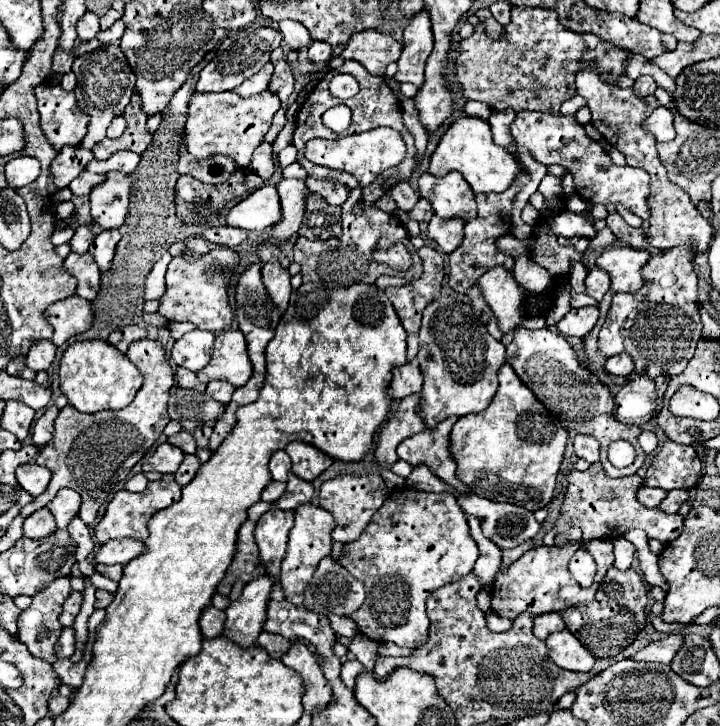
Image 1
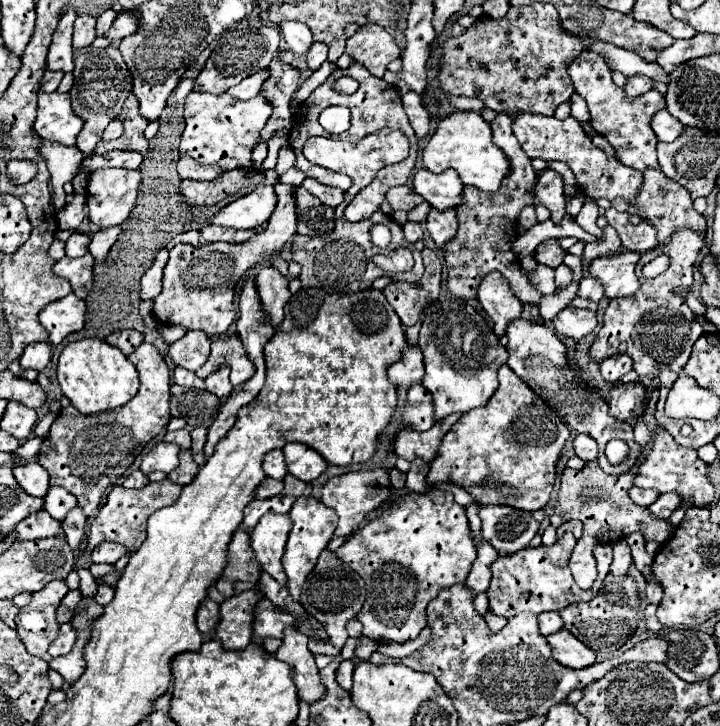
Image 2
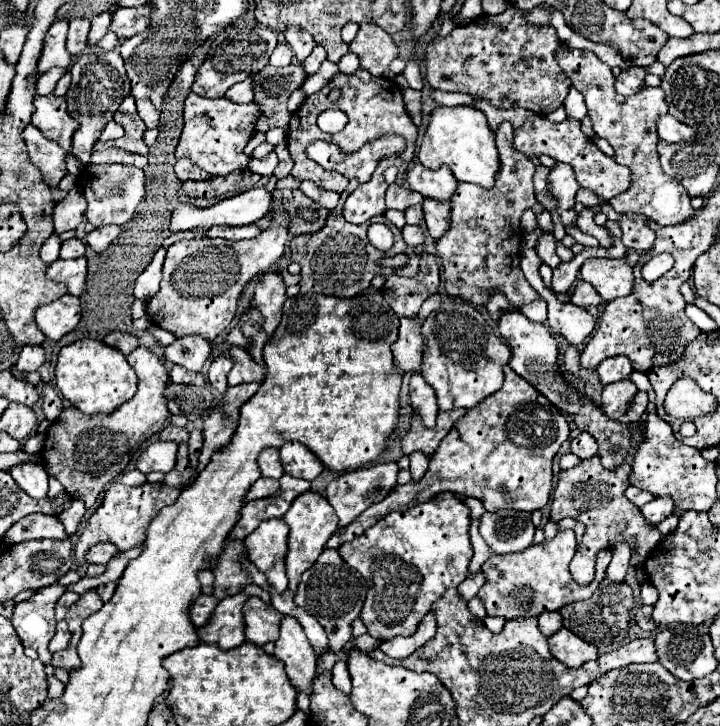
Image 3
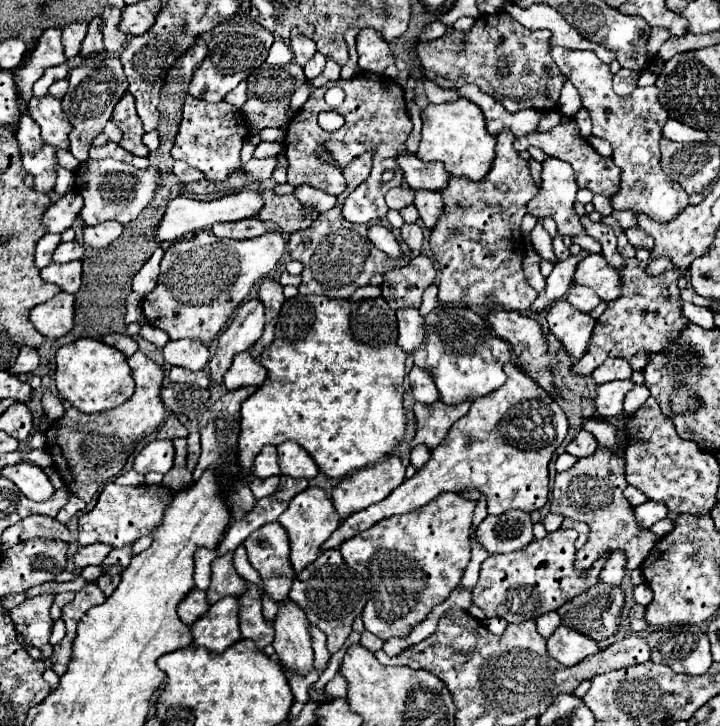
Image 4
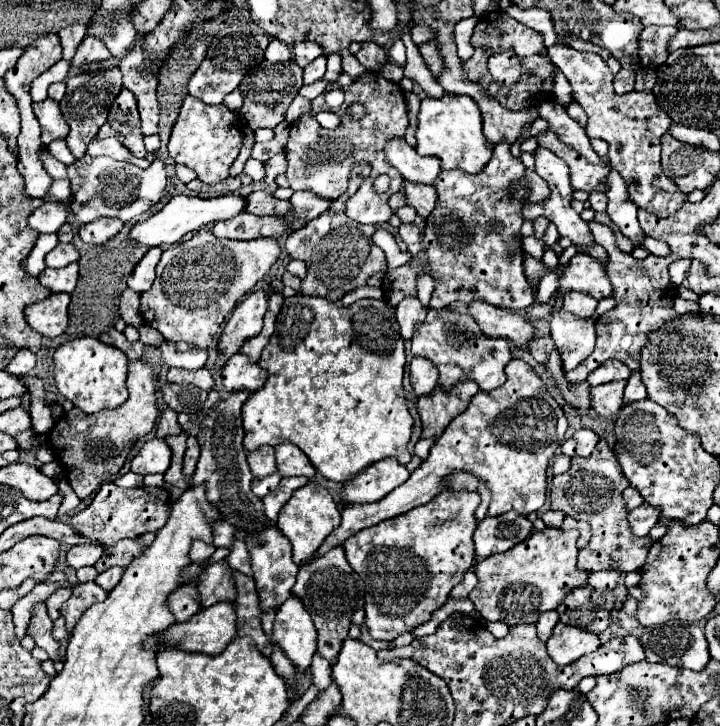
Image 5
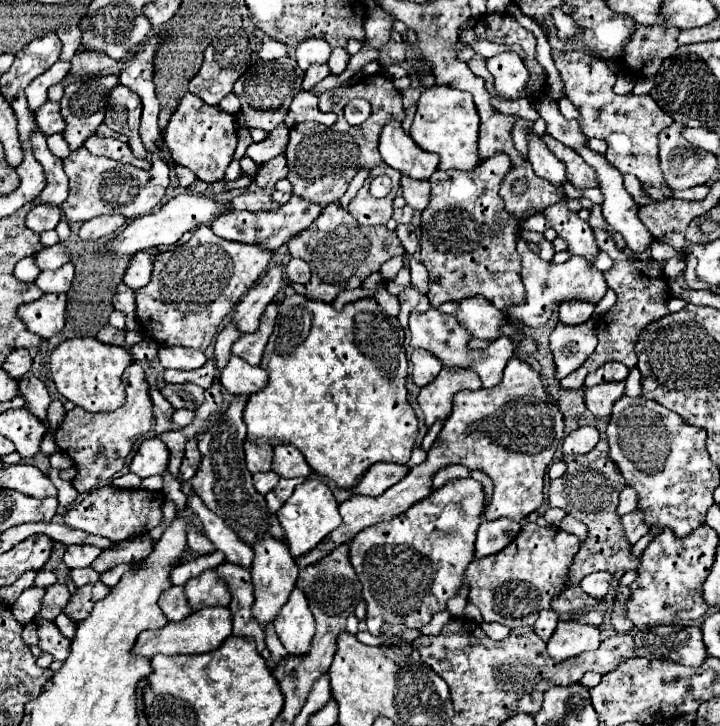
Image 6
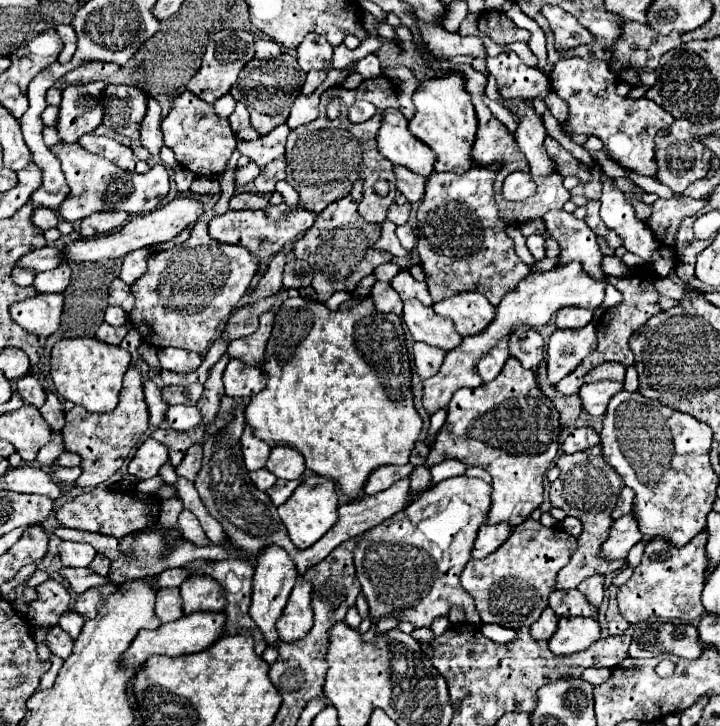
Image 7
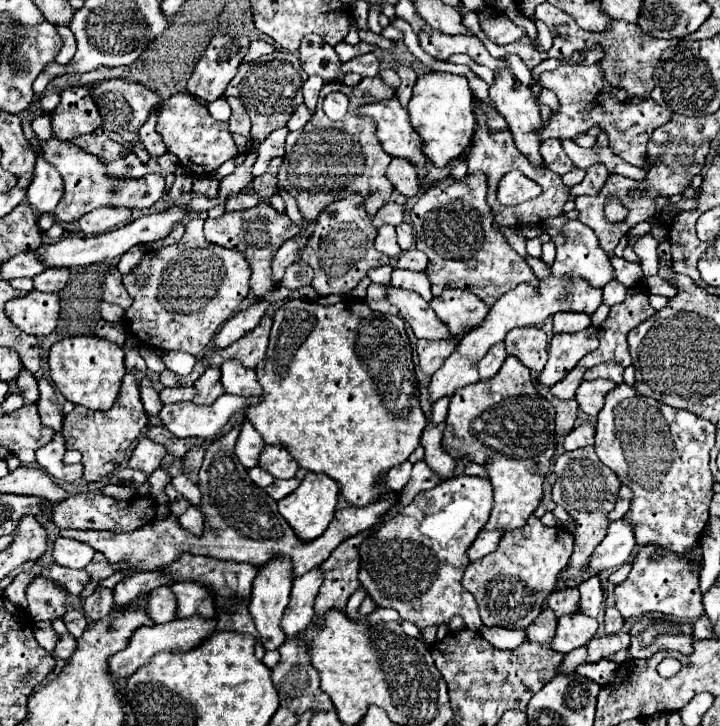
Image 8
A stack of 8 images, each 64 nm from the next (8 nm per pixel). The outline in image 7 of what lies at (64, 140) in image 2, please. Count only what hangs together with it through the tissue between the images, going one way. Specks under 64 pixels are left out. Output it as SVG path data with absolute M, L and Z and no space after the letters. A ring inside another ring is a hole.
M46 106L46 110L40 114L42 124L56 128L56 124L58 124L58 112L60 112L58 106Z

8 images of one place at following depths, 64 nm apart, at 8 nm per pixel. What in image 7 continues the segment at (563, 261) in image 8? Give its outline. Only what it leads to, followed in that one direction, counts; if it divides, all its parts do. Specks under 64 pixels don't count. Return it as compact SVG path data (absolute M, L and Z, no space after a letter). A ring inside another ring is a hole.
M550 210L544 214L546 230L562 246L560 266L572 260L580 260L582 268L596 280L606 280L600 270L604 254L596 244L596 234L586 226L584 220L576 220L574 214L564 210Z

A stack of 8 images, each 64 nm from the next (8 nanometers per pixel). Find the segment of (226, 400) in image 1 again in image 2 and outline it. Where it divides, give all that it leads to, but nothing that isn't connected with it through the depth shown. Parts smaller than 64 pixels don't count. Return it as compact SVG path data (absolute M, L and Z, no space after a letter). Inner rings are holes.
M220 368L220 372L214 372L206 380L206 390L218 398L228 398L228 394L234 390L234 386L228 380L228 368Z

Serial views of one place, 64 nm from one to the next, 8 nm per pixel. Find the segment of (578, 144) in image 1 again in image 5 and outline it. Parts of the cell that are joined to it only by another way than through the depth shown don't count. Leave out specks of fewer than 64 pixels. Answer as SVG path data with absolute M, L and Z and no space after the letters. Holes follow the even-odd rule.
M546 130L544 134L540 134L536 138L538 146L550 150L552 154L556 154L558 158L562 158L568 166L570 166L570 178L572 178L572 186L574 190L586 190L586 192L594 192L606 190L606 178L610 174L610 164L592 164L588 162L580 152L576 152L572 146L564 144L556 132Z

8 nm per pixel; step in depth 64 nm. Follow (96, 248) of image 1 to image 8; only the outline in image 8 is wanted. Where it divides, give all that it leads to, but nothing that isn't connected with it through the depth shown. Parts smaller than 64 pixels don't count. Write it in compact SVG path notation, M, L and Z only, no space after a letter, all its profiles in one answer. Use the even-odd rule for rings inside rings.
M98 208L94 212L90 212L88 216L80 218L80 232L84 232L86 236L96 236L96 234L104 234L108 230L114 230L118 226L124 226L132 222L132 212L124 210L124 208Z

